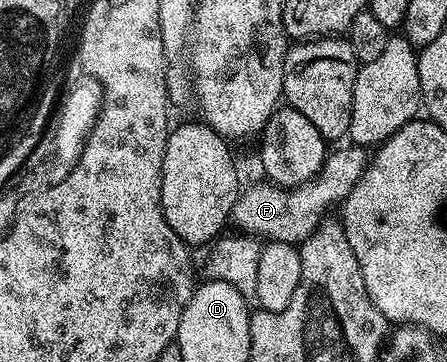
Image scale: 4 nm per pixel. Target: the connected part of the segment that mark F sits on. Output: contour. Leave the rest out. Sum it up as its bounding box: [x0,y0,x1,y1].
[232,144,368,246]

